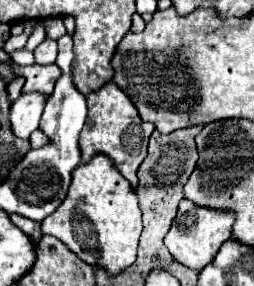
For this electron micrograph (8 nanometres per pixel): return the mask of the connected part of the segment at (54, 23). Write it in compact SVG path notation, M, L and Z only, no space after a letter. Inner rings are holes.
M49 17L49 19L43 19L43 21L45 21L47 37L51 37L51 39L59 39L61 35L65 35L67 33L61 17Z

